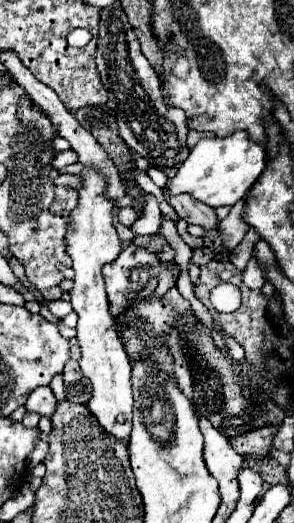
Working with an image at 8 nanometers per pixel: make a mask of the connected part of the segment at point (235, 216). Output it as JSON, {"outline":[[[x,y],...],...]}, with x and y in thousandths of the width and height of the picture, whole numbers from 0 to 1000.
{"outline":[[[830,382],[803,386],[782,409],[748,428],[748,436],[762,440],[762,470],[776,482],[789,482],[844,447],[844,428],[830,428],[823,421],[823,394],[830,394]]]}

